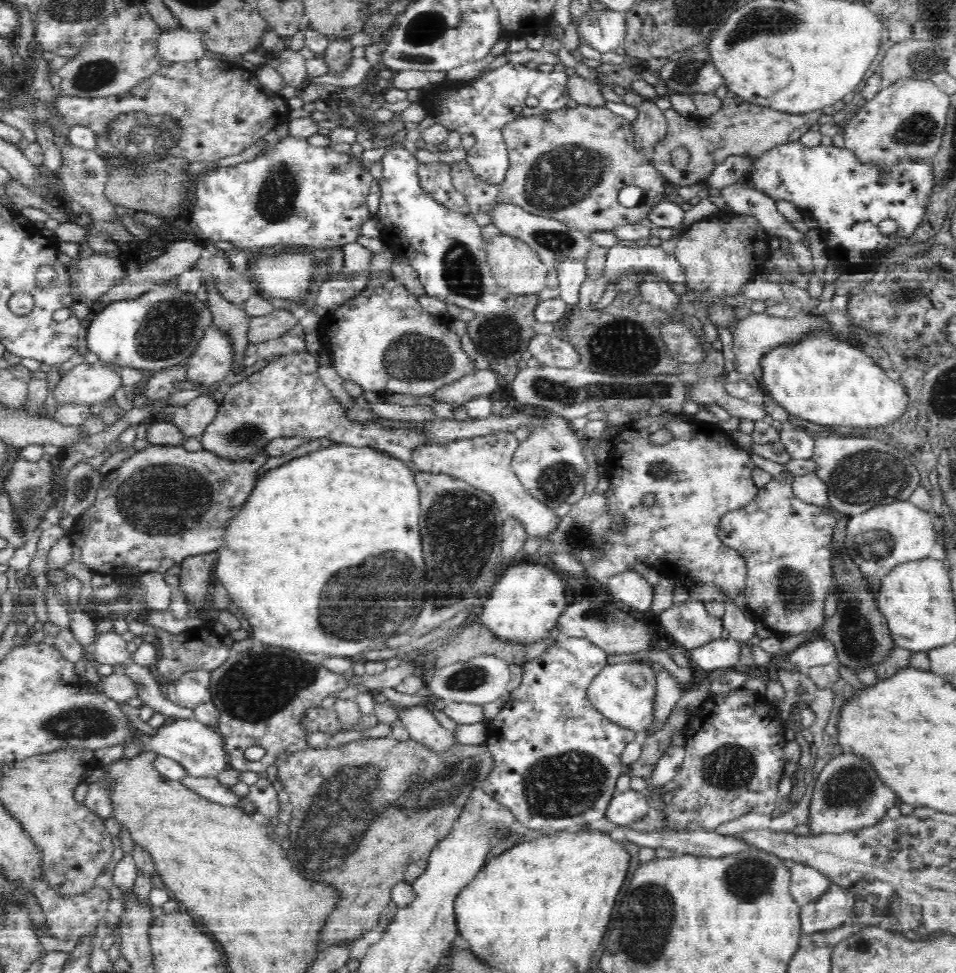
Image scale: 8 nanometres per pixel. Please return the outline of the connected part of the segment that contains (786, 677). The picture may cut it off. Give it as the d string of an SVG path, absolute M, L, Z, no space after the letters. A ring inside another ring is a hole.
M775 669L777 682L783 687L784 701L778 704L777 712L780 718L789 718L792 715L791 708L798 703L810 705L812 711L816 713L816 723L809 729L814 735L823 731L830 721L830 714L834 710L835 693L830 688L820 688L816 685L806 672L787 671Z

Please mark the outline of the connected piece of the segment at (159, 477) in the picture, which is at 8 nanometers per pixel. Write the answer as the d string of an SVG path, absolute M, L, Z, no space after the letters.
M156 444L146 447L138 451L129 459L121 462L116 469L112 469L103 476L103 482L98 492L96 502L85 510L79 517L75 519L75 523L71 528L68 536L72 543L74 560L86 564L95 574L102 576L110 576L115 580L122 578L136 578L144 572L166 572L168 568L179 565L182 560L188 556L208 553L222 548L225 544L225 534L230 526L231 520L242 510L247 498L252 494L254 488L259 481L260 470L266 464L266 460L270 455L260 452L260 454L248 454L244 458L231 458L231 456L222 456L221 453L212 452L211 450L196 450L192 452L188 450L184 444Z

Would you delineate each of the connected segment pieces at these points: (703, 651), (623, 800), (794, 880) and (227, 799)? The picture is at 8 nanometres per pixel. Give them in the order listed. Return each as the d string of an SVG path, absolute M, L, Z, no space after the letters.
M718 639L704 646L688 650L688 658L698 664L705 672L714 670L730 670L739 664L741 646L735 639Z
M616 791L610 801L607 819L616 825L629 826L648 817L649 802L644 791Z
M791 863L791 893L792 896L804 906L813 903L831 887L832 882L828 880L819 870L804 863Z
M185 774L180 778L180 783L186 790L195 792L203 799L217 802L224 806L238 806L240 797L234 796L229 791L229 787L220 785L214 777L198 777Z

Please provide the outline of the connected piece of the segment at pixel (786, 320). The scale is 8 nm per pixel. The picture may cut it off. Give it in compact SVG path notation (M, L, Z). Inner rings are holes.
M766 311L751 312L749 316L744 316L740 320L736 319L736 322L729 327L729 331L732 333L732 348L730 348L732 352L728 358L731 358L734 362L738 374L746 376L747 379L751 378L751 374L756 372L756 366L764 353L769 352L774 346L802 337L802 332L806 332L808 328L814 328L815 325L830 327L822 317L818 316L791 319L789 317L773 316Z

